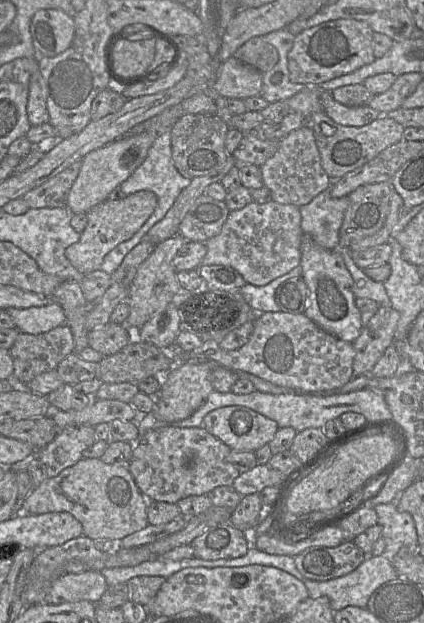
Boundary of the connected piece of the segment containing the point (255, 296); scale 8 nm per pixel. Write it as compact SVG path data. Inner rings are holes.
M300 266L264 286L247 283L240 288L240 292L257 313L280 312L281 309L275 300L276 289L281 283L292 277L303 277Z

